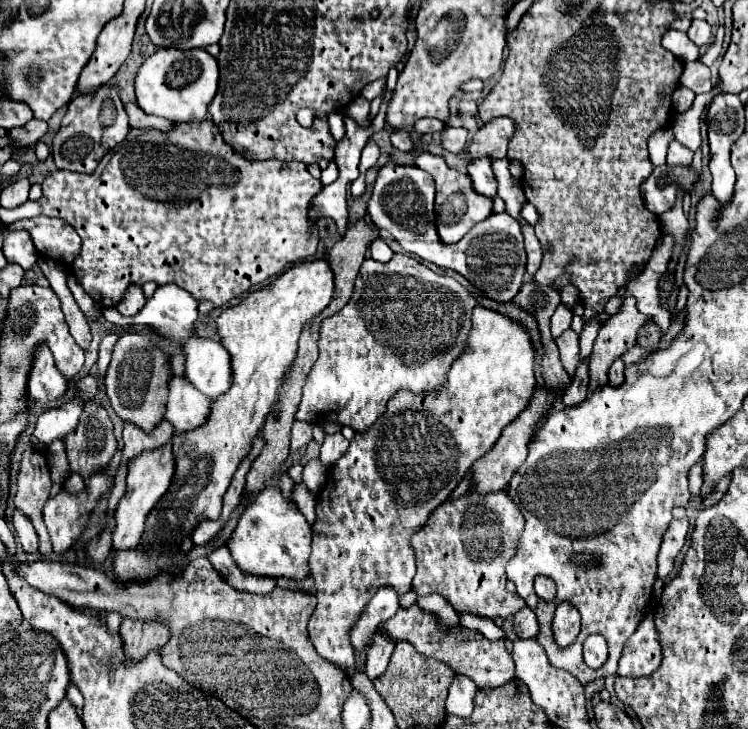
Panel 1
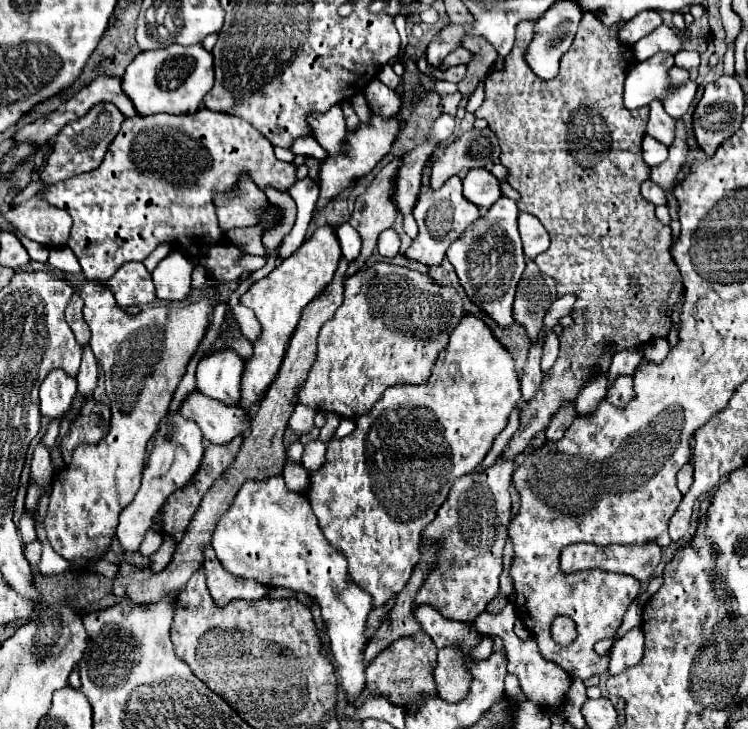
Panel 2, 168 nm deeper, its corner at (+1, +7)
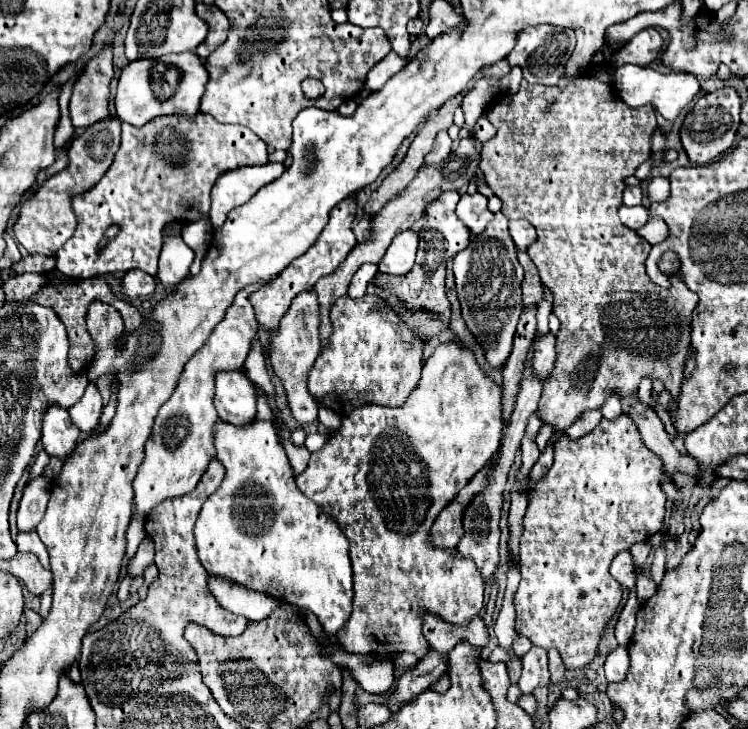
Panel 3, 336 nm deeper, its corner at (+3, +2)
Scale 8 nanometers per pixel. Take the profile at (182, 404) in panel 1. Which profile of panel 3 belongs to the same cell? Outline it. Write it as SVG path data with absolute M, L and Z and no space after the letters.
M219 421L215 425L213 439L217 459L225 467L225 479L201 507L193 529L199 561L209 575L227 577L253 591L261 591L279 601L313 611L323 625L323 631L335 637L335 633L349 619L353 603L349 541L339 523L297 489L293 467L277 439L277 431L271 421L253 421L245 427Z

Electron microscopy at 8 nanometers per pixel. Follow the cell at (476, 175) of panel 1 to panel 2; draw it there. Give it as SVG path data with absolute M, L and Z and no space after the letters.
M475 168L463 180L463 196L479 208L489 208L501 196L499 180L487 168Z

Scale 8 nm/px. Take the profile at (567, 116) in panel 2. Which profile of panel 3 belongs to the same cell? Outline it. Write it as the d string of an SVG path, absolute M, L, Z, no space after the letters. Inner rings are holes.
M579 75L571 81L567 81L565 77L561 77L557 87L545 87L545 85L529 85L527 81L521 81L519 93L515 95L501 95L495 103L495 107L491 107L489 111L485 111L485 117L497 127L497 135L483 143L483 151L481 151L481 163L479 169L485 175L485 181L489 183L489 187L493 189L493 193L503 201L503 209L501 213L509 219L527 219L535 229L537 229L537 241L527 249L531 261L535 263L535 267L539 269L539 277L543 281L545 287L549 287L555 295L555 303L553 303L553 313L559 317L561 321L561 329L557 333L557 365L553 375L545 381L543 385L543 395L541 395L541 403L539 403L539 415L543 419L543 423L553 425L557 431L563 431L567 427L573 425L575 419L579 419L585 411L591 409L601 409L603 403L607 401L609 395L617 393L621 399L629 397L631 393L635 393L639 389L639 383L643 377L649 379L659 379L665 385L665 391L669 391L671 395L671 403L669 403L669 413L671 417L677 411L677 393L681 393L681 383L683 383L683 369L685 369L685 361L689 355L689 345L691 345L691 315L693 309L697 307L697 295L693 291L689 291L685 285L673 285L671 289L663 289L657 287L645 273L645 259L649 255L651 245L647 241L643 241L641 237L637 237L637 233L629 227L625 227L617 215L617 209L621 205L621 193L625 189L623 179L627 175L633 175L635 169L649 159L651 155L651 135L657 129L657 121L655 121L655 110L652 106L642 106L639 108L629 107L625 103L621 103L619 97L615 97L615 91L597 81L597 77L585 77ZM545 105L553 105L551 111L545 113Z

